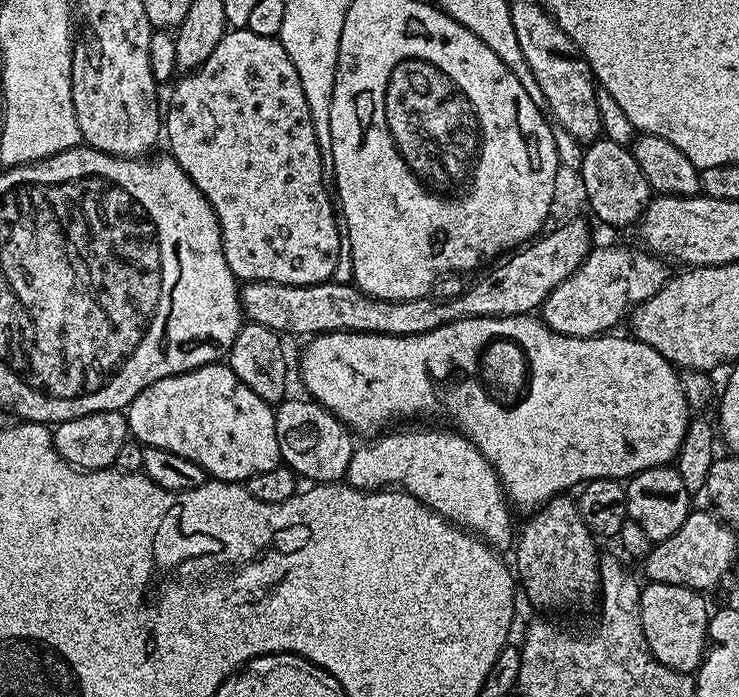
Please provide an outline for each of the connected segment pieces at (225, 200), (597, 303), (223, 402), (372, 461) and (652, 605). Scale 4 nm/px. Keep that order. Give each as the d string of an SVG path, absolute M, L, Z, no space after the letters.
M237 28L225 32L222 42L218 42L218 46L214 46L214 54L210 54L210 58L206 58L206 62L202 62L200 67L187 73L183 78L175 81L176 89L172 92L172 105L166 108L166 140L168 136L167 151L178 162L178 166L182 166L182 170L186 170L188 177L194 182L194 186L198 186L198 190L202 190L202 194L210 202L210 206L216 212L216 220L220 223L220 233L222 234L222 246L226 254L226 262L230 266L230 270L236 275L237 281L247 282L250 280L265 280L266 282L274 282L275 284L322 284L325 280L331 280L337 274L336 263L339 262L340 256L336 251L341 251L342 236L336 233L335 224L338 224L338 212L334 207L334 196L331 191L324 189L324 172L326 176L326 164L320 161L320 144L316 141L317 121L310 118L310 106L306 106L306 94L302 94L302 82L298 78L298 70L294 70L294 62L290 62L290 58L286 54L284 47L280 45L279 39L271 36L263 36L262 34L254 34L247 28Z
M593 247L588 256L546 298L542 309L544 323L563 336L598 336L608 334L620 319L627 317L646 298L663 288L670 272L664 269L665 261L643 247L600 248Z
M224 362L149 384L128 404L126 415L128 431L139 443L190 458L213 480L245 482L282 464L273 405L258 398Z
M455 430L447 431L448 432L392 432L389 436L381 435L379 438L376 438L381 438L381 440L376 440L373 444L366 445L365 448L357 447L355 451L353 451L352 457L350 458L350 466L346 470L344 480L351 488L356 488L359 492L374 492L377 490L403 490L409 492L414 498L418 498L426 506L430 506L430 510L434 510L440 516L445 516L445 518L456 525L456 527L480 537L484 543L490 545L496 552L501 554L511 553L514 548L514 528L512 532L512 516L508 513L510 504L505 497L504 488L500 485L498 474L490 466L490 462L481 457L480 451L470 442L466 442L459 432Z
M645 583L640 590L640 613L642 614L642 630L646 634L646 642L662 662L662 666L670 666L675 672L695 673L701 660L704 659L708 644L708 622L710 607L705 597L692 588L670 586L669 584Z

